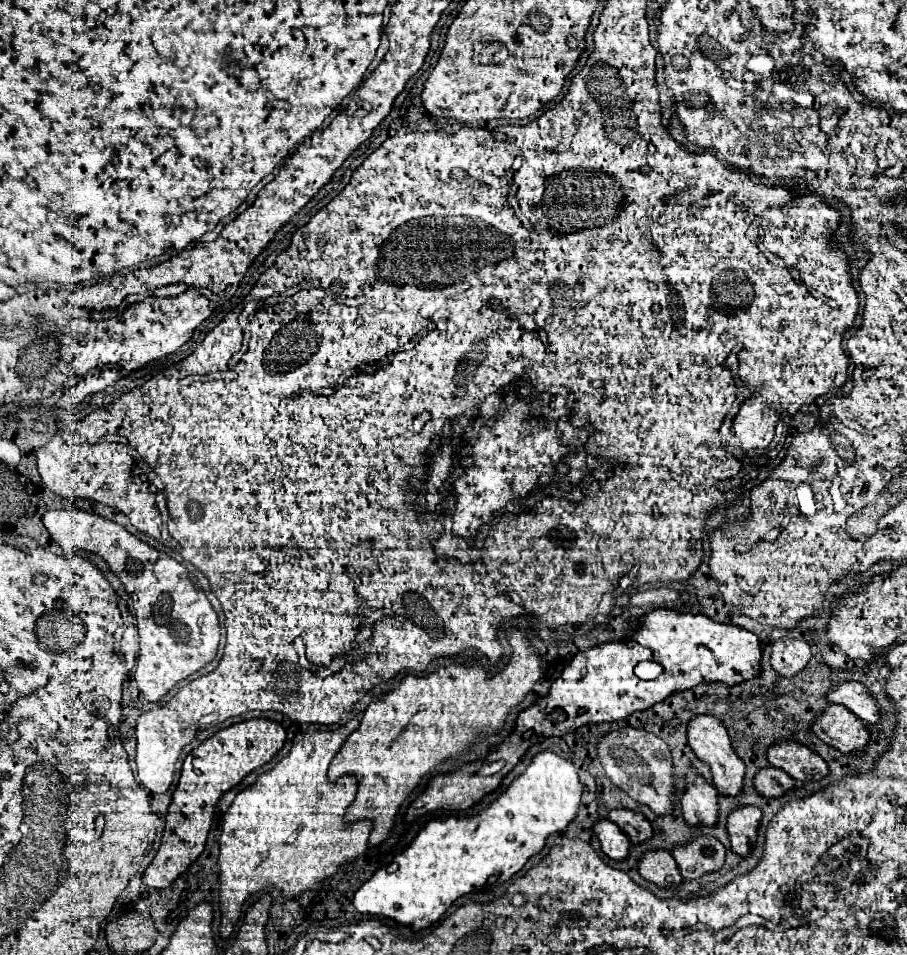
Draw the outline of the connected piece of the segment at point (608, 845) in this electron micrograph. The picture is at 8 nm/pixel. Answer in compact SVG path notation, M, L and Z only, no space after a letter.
M600 820L600 822L596 822L594 832L600 840L602 852L608 858L612 858L612 860L628 858L630 840L628 840L628 836L624 836L624 832L620 832L620 828L616 828L616 824L612 824L610 820Z

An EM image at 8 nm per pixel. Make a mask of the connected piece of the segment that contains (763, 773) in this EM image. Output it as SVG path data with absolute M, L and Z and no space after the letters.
M770 766L770 768L762 768L760 772L756 772L754 786L766 798L780 798L796 790L800 784L794 778L790 778L784 770Z

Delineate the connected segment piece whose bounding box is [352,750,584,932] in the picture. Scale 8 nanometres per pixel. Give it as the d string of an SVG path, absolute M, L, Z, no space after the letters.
M546 750L534 756L532 764L526 768L522 776L518 776L510 788L492 802L482 814L474 818L436 818L428 822L420 834L414 838L414 842L394 858L398 864L396 872L388 872L386 868L378 870L366 884L360 886L360 890L354 894L354 908L360 914L370 916L382 916L390 918L402 926L412 926L414 932L426 930L432 924L436 924L442 914L460 898L466 894L472 894L476 888L486 886L490 876L500 876L500 882L510 880L516 872L522 870L522 866L528 862L528 858L536 856L544 844L546 838L554 832L562 832L578 814L580 798L584 788L580 786L576 768L572 762L560 758L558 754Z

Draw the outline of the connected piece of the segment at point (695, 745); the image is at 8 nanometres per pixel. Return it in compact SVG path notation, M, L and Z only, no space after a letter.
M694 716L688 724L688 744L692 748L692 752L710 766L712 776L714 776L714 788L718 790L718 794L724 796L738 796L742 792L744 786L744 774L746 774L746 764L744 760L740 760L740 756L736 756L736 752L732 750L728 732L724 728L724 724L714 718L714 716Z

